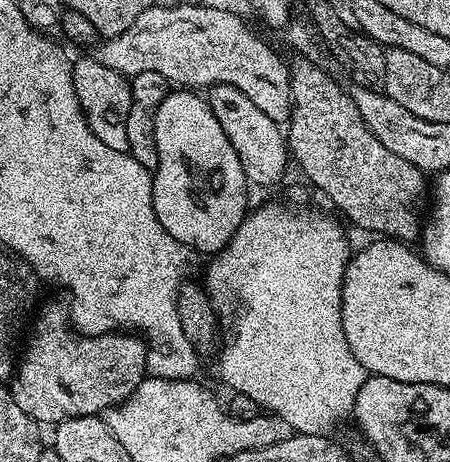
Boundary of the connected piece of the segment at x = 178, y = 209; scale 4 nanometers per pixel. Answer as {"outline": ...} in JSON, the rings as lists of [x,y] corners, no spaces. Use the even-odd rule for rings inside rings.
{"outline":[[[191,90],[175,91],[161,102],[155,115],[157,166],[151,178],[153,210],[160,226],[180,246],[188,244],[199,252],[214,254],[226,246],[245,217],[237,197],[227,200],[227,192],[239,188],[237,181],[227,180],[227,164],[238,165],[239,159],[206,99],[194,96],[196,93]]]}

